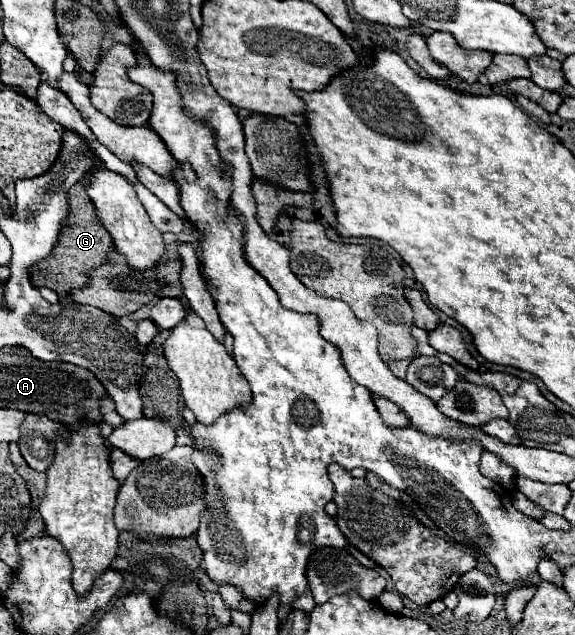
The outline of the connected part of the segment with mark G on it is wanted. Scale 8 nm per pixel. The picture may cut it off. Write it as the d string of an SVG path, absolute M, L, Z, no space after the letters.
M79 181L69 189L69 205L71 205L71 221L67 223L67 229L63 229L55 251L47 255L43 261L33 265L31 277L37 287L49 287L53 289L59 297L67 295L73 289L83 289L89 283L91 271L107 263L107 255L113 249L113 239L109 237L109 231L99 225L99 217L95 215L95 205L87 197L85 191L87 181Z

